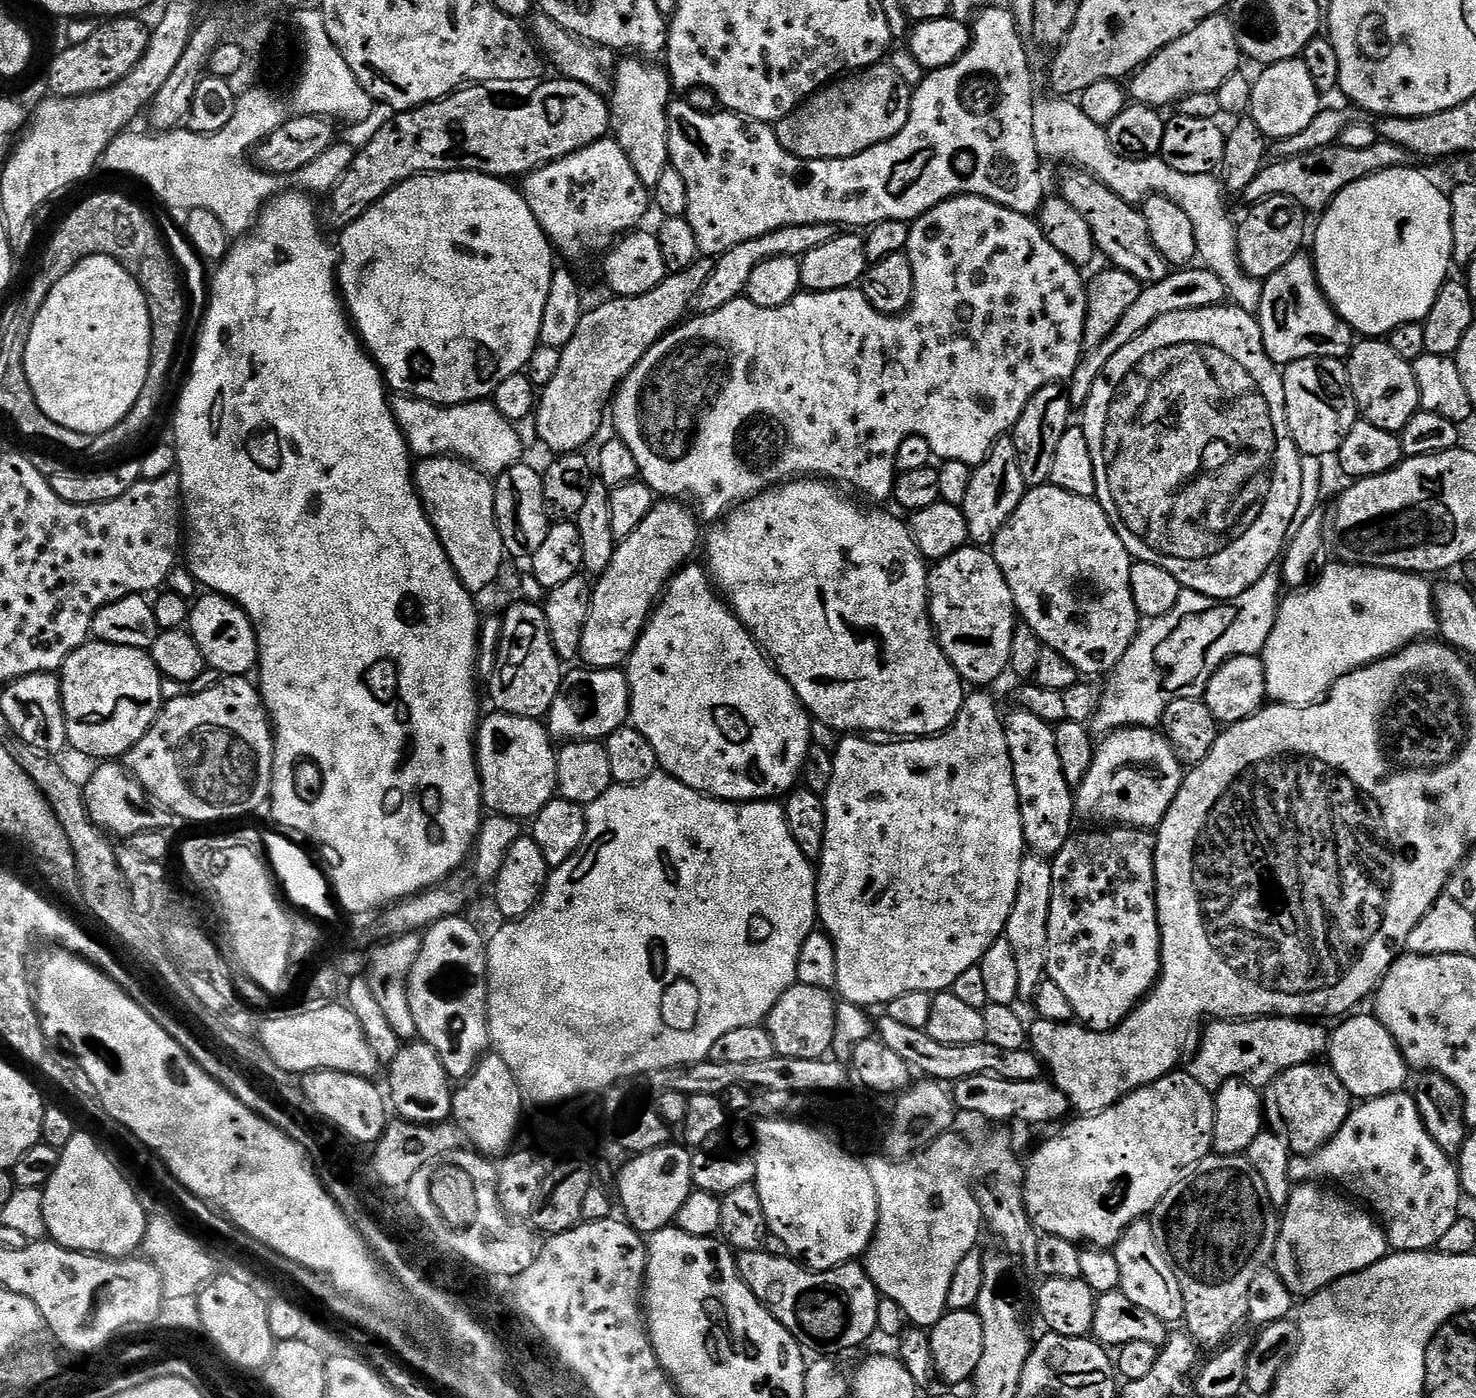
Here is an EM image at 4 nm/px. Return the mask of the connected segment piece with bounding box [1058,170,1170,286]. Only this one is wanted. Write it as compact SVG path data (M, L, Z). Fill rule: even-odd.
M1070 171L1072 172L1061 178L1058 194L1063 200L1070 202L1070 206L1074 206L1074 210L1078 210L1082 218L1086 218L1090 234L1094 234L1099 255L1105 256L1108 259L1105 261L1110 262L1111 267L1122 269L1140 281L1141 285L1162 282L1162 278L1169 274L1170 265L1166 258L1162 258L1162 254L1158 254L1158 246L1154 246L1150 238L1143 211L1137 205L1123 201L1088 171Z

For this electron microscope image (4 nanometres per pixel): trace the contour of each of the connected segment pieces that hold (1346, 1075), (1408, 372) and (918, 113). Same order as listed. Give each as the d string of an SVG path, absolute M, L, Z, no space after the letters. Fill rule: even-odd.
M1352 1014L1347 1018L1341 1019L1340 1024L1335 1029L1331 1029L1328 1037L1328 1050L1326 1053L1327 1063L1330 1065L1332 1072L1342 1082L1342 1086L1346 1086L1346 1090L1357 1101L1373 1100L1379 1096L1386 1094L1394 1094L1395 1092L1405 1091L1410 1075L1410 1069L1403 1054L1400 1053L1400 1047L1394 1042L1394 1038L1390 1034L1390 1030L1386 1030L1386 1026L1382 1026L1382 1022L1376 1019L1375 1015L1356 1016L1360 1014Z
M1360 338L1353 343L1346 357L1346 367L1352 393L1356 399L1356 411L1387 432L1400 433L1416 412L1421 411L1418 382L1409 360L1402 358L1384 338Z
M985 6L975 13L974 19L970 24L970 31L972 34L972 41L968 44L968 49L954 61L950 66L945 68L938 68L927 73L928 76L920 85L915 85L912 93L912 105L910 106L910 114L908 115L908 121L906 126L902 126L902 130L898 134L894 134L894 138L890 138L886 142L882 142L878 146L874 146L870 150L866 150L862 154L857 156L851 156L850 158L842 158L841 160L803 160L798 158L794 154L790 154L780 145L778 138L776 137L776 129L771 124L764 124L760 120L747 120L744 116L738 116L735 112L727 110L719 110L720 112L699 112L696 108L691 108L688 104L683 104L682 101L673 99L668 105L668 158L671 167L678 170L678 174L682 174L682 178L686 181L686 198L688 199L688 214L687 220L690 222L690 226L694 230L694 238L698 238L698 250L701 254L708 258L719 258L723 252L729 252L734 250L734 246L742 246L742 242L750 242L750 238L758 238L762 234L770 234L770 230L782 230L786 226L810 226L811 224L834 224L837 226L843 226L848 230L860 230L856 228L864 228L863 230L871 229L874 224L881 224L887 220L902 220L905 222L914 222L919 216L925 216L928 211L934 206L941 204L943 200L950 200L954 196L984 196L990 202L995 204L1001 204L1006 206L1010 210L1014 210L1018 214L1023 216L1035 217L1039 213L1040 208L1044 205L1046 199L1046 191L1044 192L1044 180L1040 177L1040 164L1042 165L1042 158L1038 154L1038 150L1034 146L1034 97L1032 97L1032 68L1028 65L1028 52L1024 49L1024 40L1022 37L1022 29L1016 25L1016 19L1012 17L1012 10L1007 6L1001 6L1001 8L991 8L991 6Z

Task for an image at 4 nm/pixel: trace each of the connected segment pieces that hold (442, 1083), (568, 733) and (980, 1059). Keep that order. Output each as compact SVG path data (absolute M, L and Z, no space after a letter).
M419 1038L405 1043L393 1056L388 1068L388 1090L386 1096L390 1101L390 1108L401 1120L408 1120L411 1124L442 1124L453 1115L452 1093L454 1084L443 1069L442 1060L435 1052L435 1048Z
M579 667L574 669L569 676L567 673L561 679L560 689L546 717L548 735L556 742L600 742L614 730L625 727L626 721L629 719L628 698L630 689L627 675L620 668Z
M887 1014L881 1015L880 1026L878 1022L878 1038L898 1058L902 1058L913 1069L916 1068L925 1077L937 1082L966 1081L971 1075L1000 1076L1008 1080L1039 1080L1042 1076L1042 1061L1035 1051L1027 1047L1014 1050L1002 1050L1002 1046L994 1046L984 1040L979 1040L973 1044L963 1044L962 1046L950 1046L942 1042L934 1042L930 1034L923 1028L905 1026L903 1022L897 1022L895 1018L890 1018Z

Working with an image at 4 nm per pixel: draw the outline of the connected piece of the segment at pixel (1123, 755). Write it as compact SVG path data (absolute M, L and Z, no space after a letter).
M1117 728L1101 740L1104 741L1096 744L1096 753L1090 762L1090 770L1086 770L1086 778L1082 778L1082 782L1075 789L1075 811L1092 820L1101 820L1101 825L1104 826L1159 829L1186 775L1175 750L1172 749L1172 743L1163 731L1156 728Z

